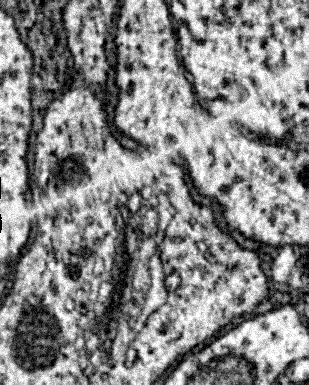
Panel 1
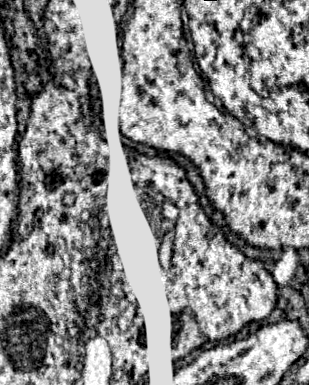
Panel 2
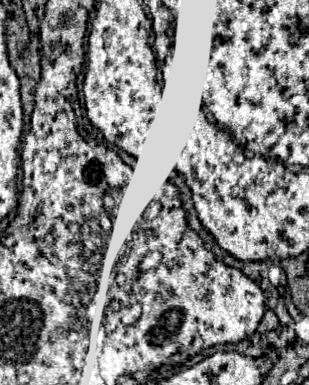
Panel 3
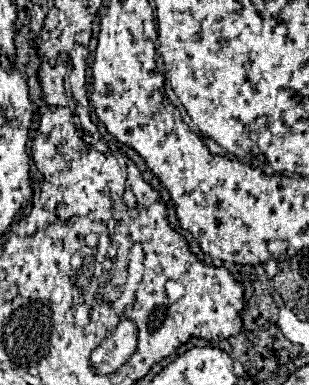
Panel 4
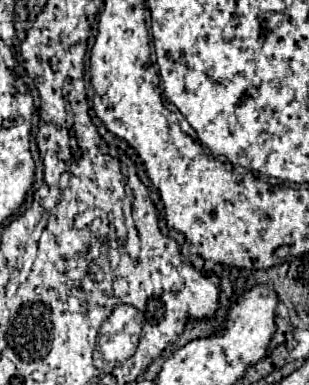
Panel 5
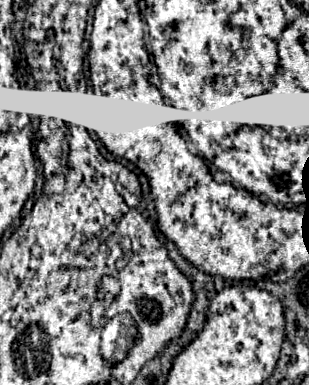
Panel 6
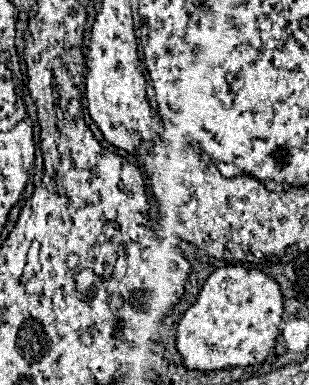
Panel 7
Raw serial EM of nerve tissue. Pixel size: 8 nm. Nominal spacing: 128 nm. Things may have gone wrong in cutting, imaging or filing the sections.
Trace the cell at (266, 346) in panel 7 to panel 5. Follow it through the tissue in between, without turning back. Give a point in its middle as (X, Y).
(202, 370)

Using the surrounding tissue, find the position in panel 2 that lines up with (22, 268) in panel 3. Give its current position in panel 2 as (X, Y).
(27, 273)

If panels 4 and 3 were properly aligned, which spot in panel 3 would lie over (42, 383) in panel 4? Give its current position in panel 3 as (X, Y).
(30, 380)

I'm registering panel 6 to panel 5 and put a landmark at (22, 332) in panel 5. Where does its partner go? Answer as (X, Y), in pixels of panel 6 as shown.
(22, 352)

